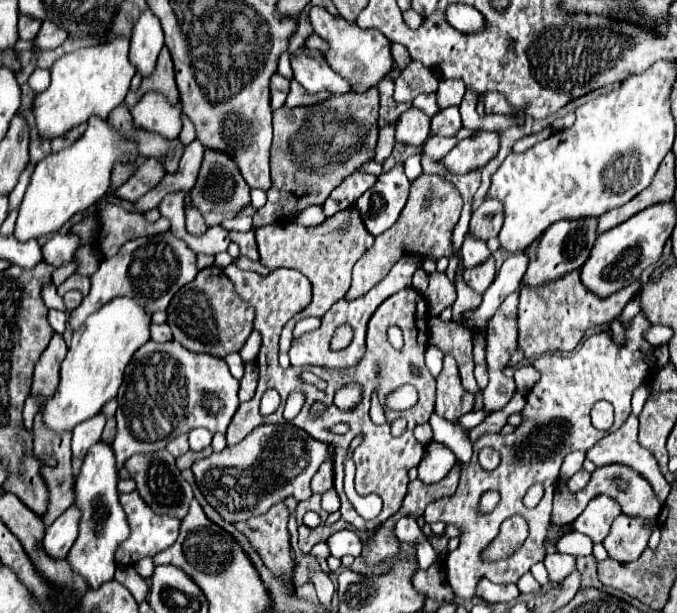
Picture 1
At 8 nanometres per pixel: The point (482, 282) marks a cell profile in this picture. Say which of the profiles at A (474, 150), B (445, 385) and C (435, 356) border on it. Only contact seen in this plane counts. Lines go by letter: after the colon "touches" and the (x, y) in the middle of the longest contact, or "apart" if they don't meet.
A: apart
B: apart
C: apart

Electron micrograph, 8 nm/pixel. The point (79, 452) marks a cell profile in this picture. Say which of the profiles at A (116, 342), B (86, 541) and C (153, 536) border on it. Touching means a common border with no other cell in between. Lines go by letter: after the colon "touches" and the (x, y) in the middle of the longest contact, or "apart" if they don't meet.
A: touches (85, 421)
B: touches (89, 449)
C: apart

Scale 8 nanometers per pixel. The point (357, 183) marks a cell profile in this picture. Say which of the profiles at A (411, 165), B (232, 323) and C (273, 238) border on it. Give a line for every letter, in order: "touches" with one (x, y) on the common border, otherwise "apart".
A: apart
B: apart
C: touches (340, 210)

